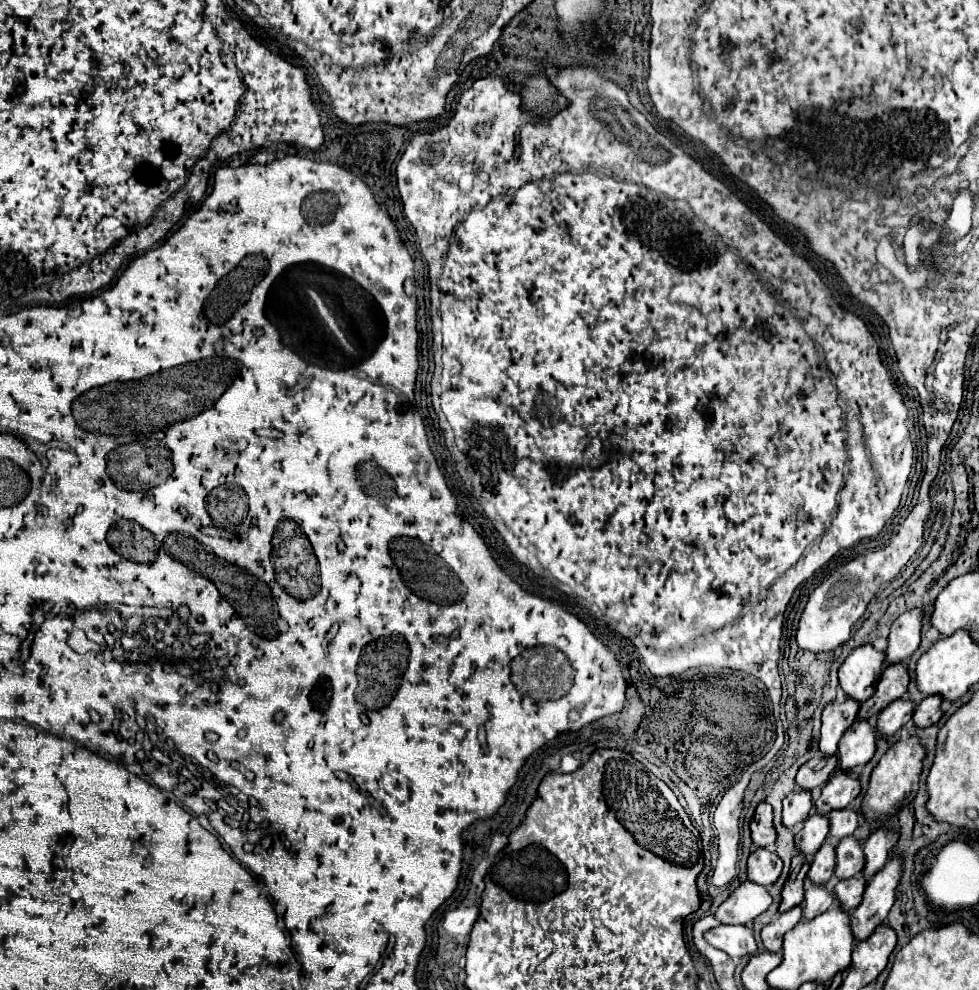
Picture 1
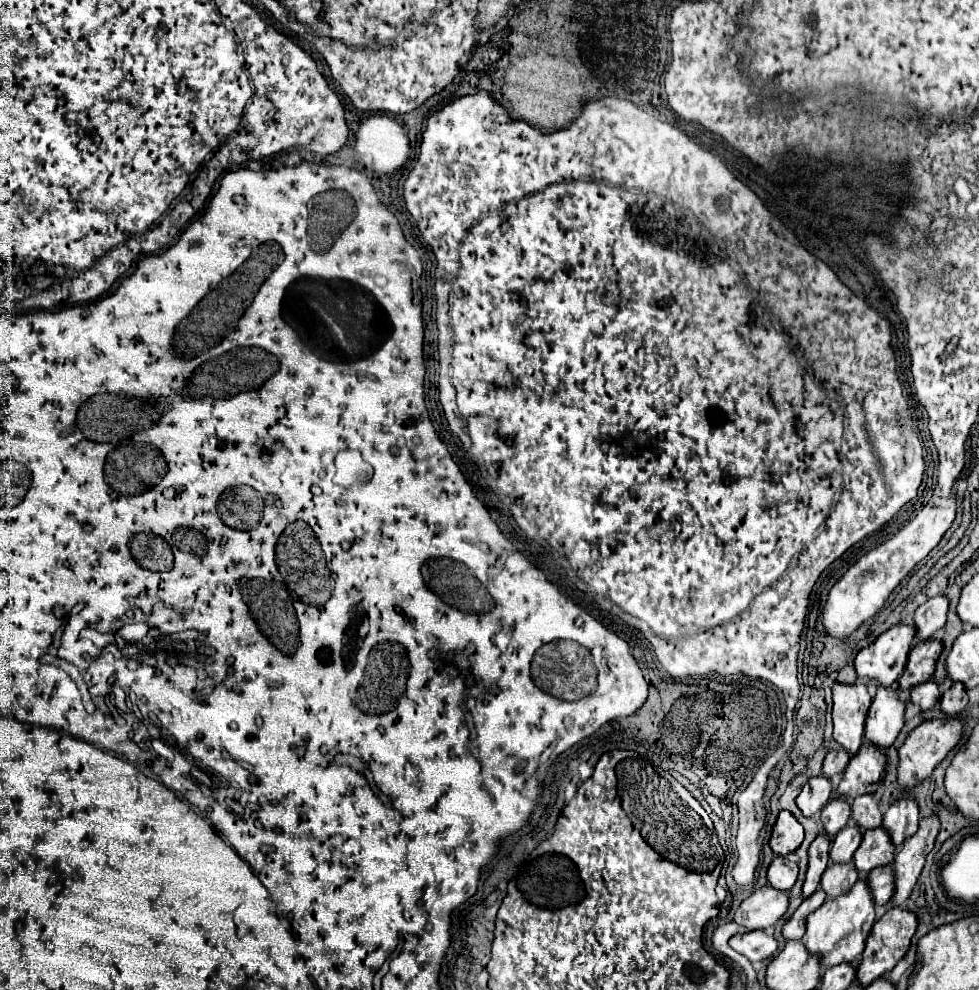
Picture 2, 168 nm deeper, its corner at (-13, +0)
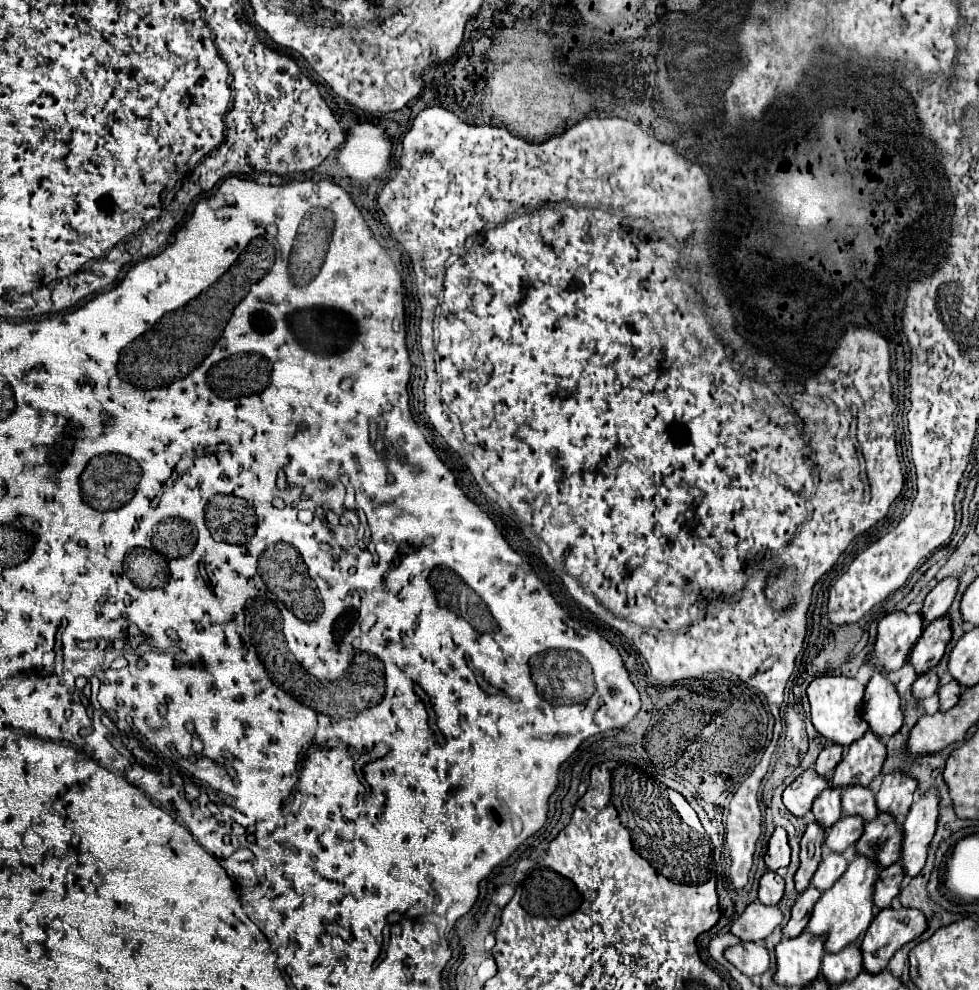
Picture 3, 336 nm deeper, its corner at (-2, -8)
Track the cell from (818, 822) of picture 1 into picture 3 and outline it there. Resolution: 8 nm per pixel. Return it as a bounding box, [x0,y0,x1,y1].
[812,787,842,831]

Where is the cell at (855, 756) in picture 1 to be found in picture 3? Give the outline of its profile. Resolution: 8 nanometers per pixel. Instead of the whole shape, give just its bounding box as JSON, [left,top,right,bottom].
[862,671,904,737]

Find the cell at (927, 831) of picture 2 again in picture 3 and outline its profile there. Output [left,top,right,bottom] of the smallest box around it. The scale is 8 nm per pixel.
[902,791,938,877]

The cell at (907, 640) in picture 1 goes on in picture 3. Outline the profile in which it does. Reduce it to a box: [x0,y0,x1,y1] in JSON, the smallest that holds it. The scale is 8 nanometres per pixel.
[922,577,958,623]

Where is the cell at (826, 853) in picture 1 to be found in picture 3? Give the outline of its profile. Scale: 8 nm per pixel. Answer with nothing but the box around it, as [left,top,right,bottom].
[826,815,864,853]

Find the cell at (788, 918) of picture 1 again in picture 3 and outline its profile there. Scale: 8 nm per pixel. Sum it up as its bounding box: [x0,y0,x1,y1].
[782,885,820,937]

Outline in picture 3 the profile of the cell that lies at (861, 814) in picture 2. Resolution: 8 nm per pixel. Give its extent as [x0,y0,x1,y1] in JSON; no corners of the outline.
[842,785,878,821]

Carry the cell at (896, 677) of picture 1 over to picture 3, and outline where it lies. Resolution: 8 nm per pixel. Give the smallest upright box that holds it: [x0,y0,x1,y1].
[910,615,952,675]

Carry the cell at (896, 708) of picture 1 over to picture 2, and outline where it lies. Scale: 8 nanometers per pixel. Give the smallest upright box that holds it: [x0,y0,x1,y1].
[911,681,941,711]

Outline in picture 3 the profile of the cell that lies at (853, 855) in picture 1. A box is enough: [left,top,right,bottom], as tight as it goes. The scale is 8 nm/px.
[856,813,902,867]

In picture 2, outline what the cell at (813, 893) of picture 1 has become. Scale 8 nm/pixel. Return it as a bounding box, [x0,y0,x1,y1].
[821,863,859,899]

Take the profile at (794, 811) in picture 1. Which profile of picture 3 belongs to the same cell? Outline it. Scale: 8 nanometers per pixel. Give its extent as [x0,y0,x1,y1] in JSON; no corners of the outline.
[782,769,828,817]

